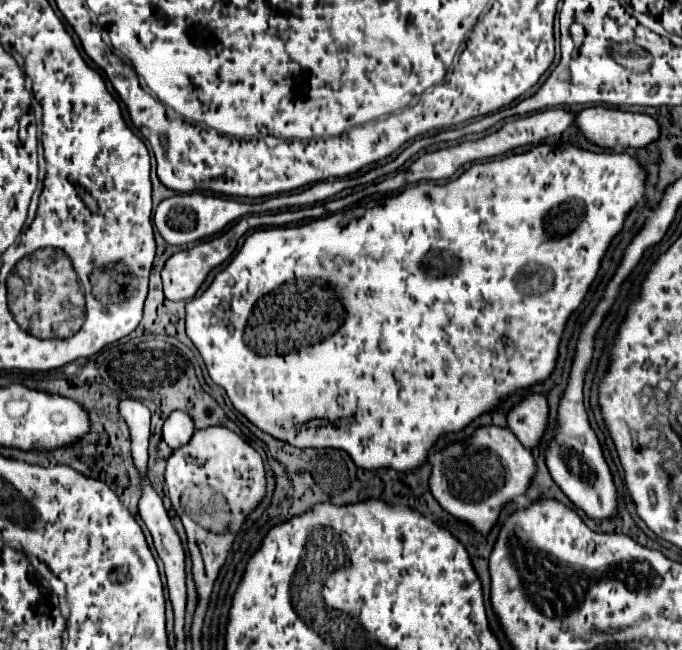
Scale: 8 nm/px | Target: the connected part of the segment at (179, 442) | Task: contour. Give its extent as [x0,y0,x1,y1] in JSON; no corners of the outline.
[163,412,195,448]

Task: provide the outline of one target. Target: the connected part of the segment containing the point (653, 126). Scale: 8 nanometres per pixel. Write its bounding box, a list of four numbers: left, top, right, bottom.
[575,106,661,148]

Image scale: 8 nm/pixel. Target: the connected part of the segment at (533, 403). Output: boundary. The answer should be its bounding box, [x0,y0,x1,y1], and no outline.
[507,394,549,448]

